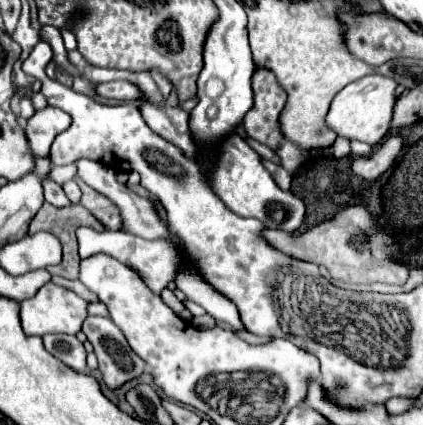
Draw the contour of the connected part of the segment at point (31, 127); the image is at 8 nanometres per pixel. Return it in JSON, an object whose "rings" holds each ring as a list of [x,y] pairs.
{"rings":[[[45,107],[43,111],[37,111],[27,123],[25,123],[25,133],[31,143],[33,155],[37,155],[37,175],[47,175],[51,169],[51,159],[49,159],[49,147],[53,139],[65,131],[71,125],[71,117],[65,111],[59,111],[55,107]]]}

